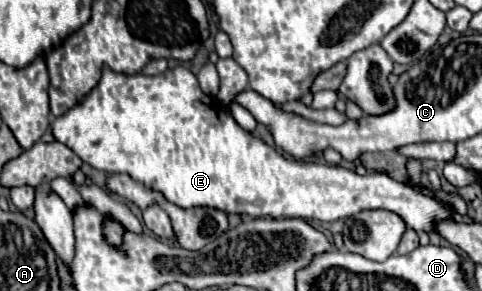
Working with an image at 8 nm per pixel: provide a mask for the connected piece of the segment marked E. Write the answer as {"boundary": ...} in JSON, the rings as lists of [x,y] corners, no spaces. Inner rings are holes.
{"boundary":[[[184,66],[168,68],[158,76],[126,76],[104,70],[98,86],[90,90],[82,102],[52,120],[52,134],[92,168],[108,174],[130,174],[134,180],[162,192],[166,200],[182,208],[208,206],[226,214],[248,214],[252,218],[316,218],[322,222],[348,218],[366,208],[380,208],[398,214],[406,226],[416,232],[432,232],[432,222],[452,216],[450,210],[436,200],[414,192],[404,182],[396,182],[386,174],[360,176],[342,166],[286,160],[272,146],[242,130],[226,106],[218,98],[206,96],[198,86],[196,76]]]}

